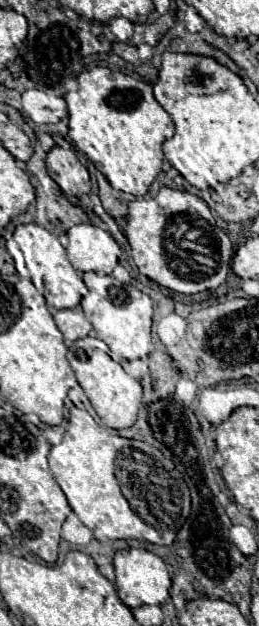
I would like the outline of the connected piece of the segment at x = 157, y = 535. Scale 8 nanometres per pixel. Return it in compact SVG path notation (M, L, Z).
M71 408L69 428L59 446L49 452L51 472L65 492L69 506L79 516L79 520L91 528L99 542L135 538L147 540L151 544L169 546L173 542L173 532L157 532L153 526L145 524L131 508L127 498L121 494L119 482L115 478L115 456L119 446L118 431L97 424L87 410Z

